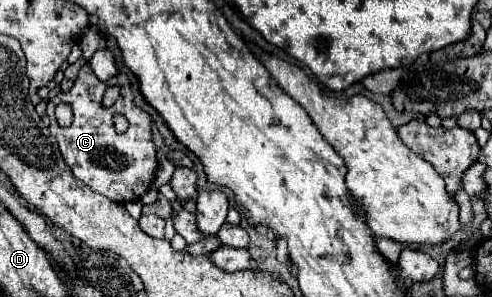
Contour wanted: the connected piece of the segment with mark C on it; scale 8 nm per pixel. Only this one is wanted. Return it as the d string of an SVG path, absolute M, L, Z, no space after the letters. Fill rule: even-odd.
M83 65L75 79L75 85L67 93L61 91L53 99L49 99L47 115L51 117L49 131L57 139L61 155L71 167L73 175L87 187L91 187L95 193L117 203L127 203L133 199L141 199L141 195L149 191L157 169L157 149L153 143L151 115L135 105L131 81L125 73L119 73L119 85L121 85L119 101L111 107L105 107L103 93L109 87L109 83L97 79L91 67ZM59 103L69 103L73 107L75 119L69 127L61 127L55 119L55 107ZM115 113L123 113L129 121L129 129L123 135L115 133L113 129Z

